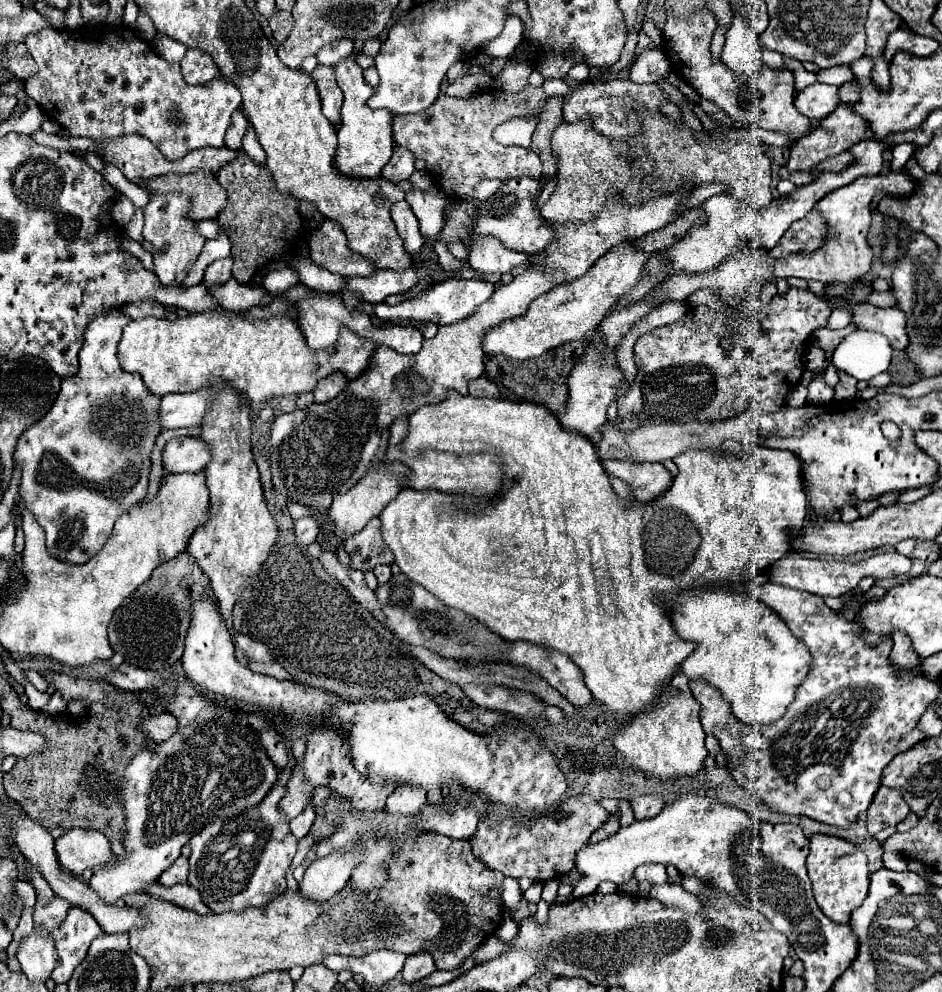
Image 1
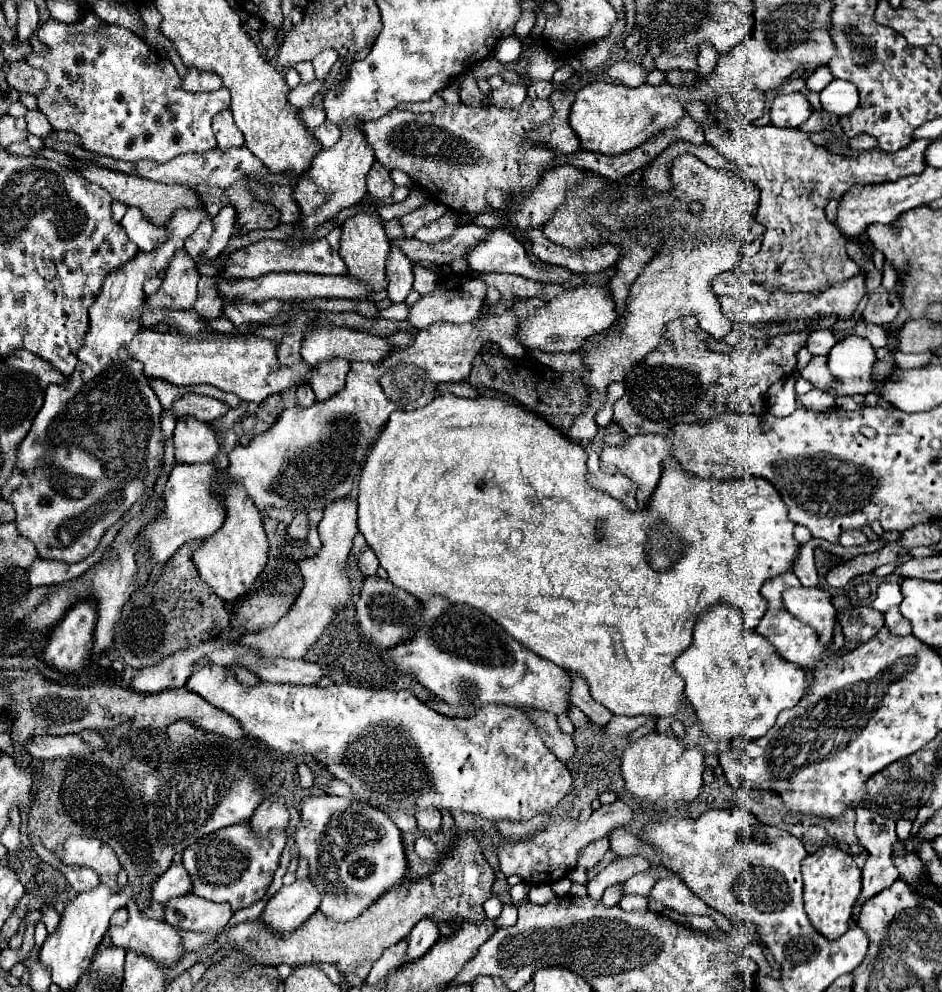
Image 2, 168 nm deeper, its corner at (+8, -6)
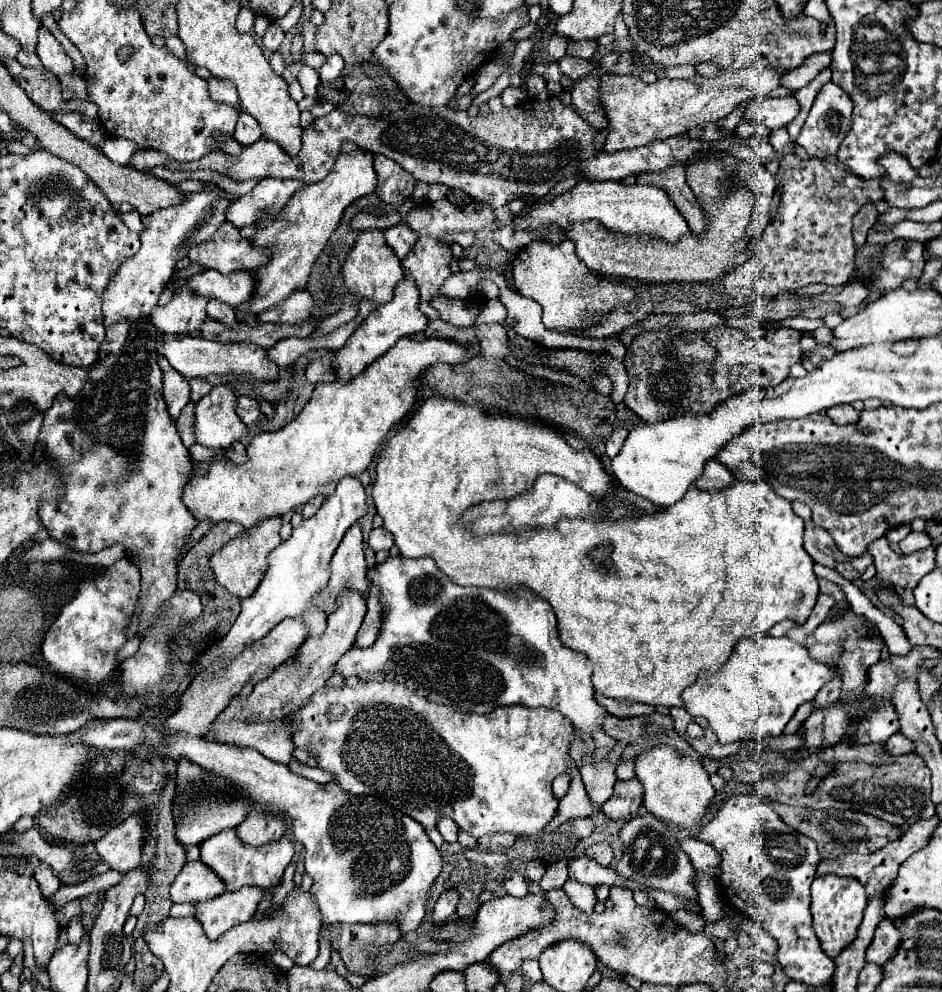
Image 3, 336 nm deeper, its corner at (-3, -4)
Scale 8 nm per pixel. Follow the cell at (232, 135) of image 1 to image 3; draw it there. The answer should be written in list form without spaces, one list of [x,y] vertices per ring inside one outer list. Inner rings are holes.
[[[239,112],[239,120],[237,120],[237,128],[235,128],[235,134],[233,138],[241,144],[241,146],[247,146],[247,144],[253,144],[261,138],[261,128],[257,124],[257,120],[247,114],[247,112]]]

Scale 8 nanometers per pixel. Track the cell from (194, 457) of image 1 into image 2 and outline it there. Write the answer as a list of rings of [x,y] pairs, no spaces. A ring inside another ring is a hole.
[[[178,418],[174,428],[174,446],[176,446],[176,462],[198,464],[212,462],[218,454],[218,438],[216,432],[200,420],[194,418]]]

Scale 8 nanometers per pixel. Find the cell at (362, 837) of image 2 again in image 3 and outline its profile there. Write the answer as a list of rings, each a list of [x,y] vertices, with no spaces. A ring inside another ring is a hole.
[[[107,720],[95,728],[85,732],[83,744],[97,750],[127,750],[133,752],[139,746],[147,746],[159,756],[167,756],[173,760],[189,760],[201,766],[207,772],[227,778],[237,784],[245,794],[249,794],[255,802],[265,804],[271,812],[287,816],[291,820],[293,836],[305,846],[305,870],[313,878],[311,894],[317,898],[321,908],[323,924],[375,924],[385,920],[395,920],[401,926],[401,932],[413,932],[421,924],[425,916],[425,902],[429,896],[429,886],[441,872],[441,854],[435,844],[427,838],[423,826],[409,818],[407,814],[393,810],[389,804],[375,796],[353,796],[345,792],[337,782],[317,784],[303,776],[293,774],[285,764],[277,764],[263,754],[251,748],[231,748],[225,744],[207,742],[199,736],[189,736],[185,732],[167,734],[163,728],[151,726],[145,720]]]

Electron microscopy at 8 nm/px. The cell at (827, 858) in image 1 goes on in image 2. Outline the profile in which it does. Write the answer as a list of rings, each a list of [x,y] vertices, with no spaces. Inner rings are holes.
[[[824,846],[816,854],[810,854],[802,864],[804,876],[804,904],[810,924],[828,940],[840,938],[850,928],[850,916],[856,896],[860,894],[860,870],[854,858],[838,848]]]

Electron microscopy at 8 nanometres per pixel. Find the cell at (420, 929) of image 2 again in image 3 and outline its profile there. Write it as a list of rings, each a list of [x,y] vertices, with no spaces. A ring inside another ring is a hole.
[[[447,890],[447,892],[441,894],[441,898],[437,900],[437,904],[433,908],[433,914],[431,914],[435,928],[441,928],[445,922],[453,920],[457,902],[459,902],[459,896],[457,896],[455,890]]]

